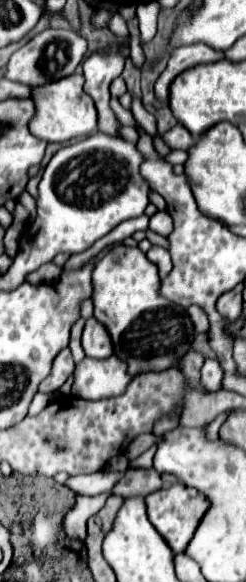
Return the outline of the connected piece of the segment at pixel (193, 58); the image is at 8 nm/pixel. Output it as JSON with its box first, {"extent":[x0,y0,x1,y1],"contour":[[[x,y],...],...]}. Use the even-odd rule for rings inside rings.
{"extent":[155,42,225,102],"contour":[[[203,42],[187,44],[187,46],[181,46],[179,50],[173,50],[171,58],[167,62],[167,68],[163,70],[163,74],[159,76],[159,80],[155,84],[157,98],[163,100],[163,102],[167,102],[167,98],[169,98],[169,94],[167,94],[169,92],[169,84],[183,70],[187,70],[191,66],[197,66],[197,64],[217,62],[217,60],[223,60],[223,58],[225,58],[223,50],[215,50],[211,46],[205,46]]]}

